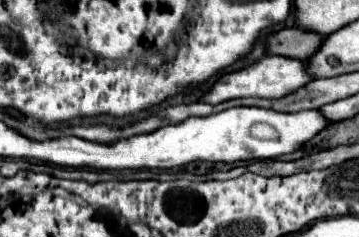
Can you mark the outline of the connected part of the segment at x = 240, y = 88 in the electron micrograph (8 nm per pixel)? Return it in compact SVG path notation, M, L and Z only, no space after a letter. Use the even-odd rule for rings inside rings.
M268 55L250 67L244 67L244 69L232 71L232 73L224 73L214 83L214 87L208 93L204 93L202 101L214 105L214 103L222 103L228 99L236 99L236 97L278 99L278 97L284 97L286 93L294 93L294 89L308 85L310 81L314 81L314 77L308 73L308 61L290 59L290 57L282 57L282 55Z

